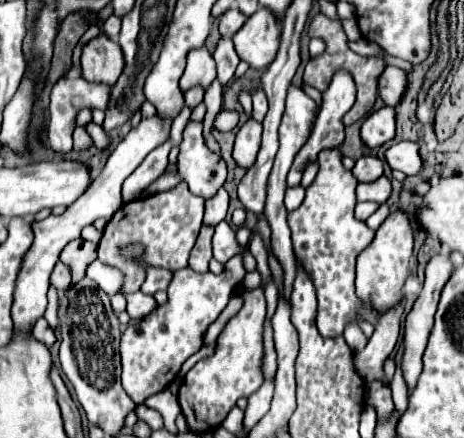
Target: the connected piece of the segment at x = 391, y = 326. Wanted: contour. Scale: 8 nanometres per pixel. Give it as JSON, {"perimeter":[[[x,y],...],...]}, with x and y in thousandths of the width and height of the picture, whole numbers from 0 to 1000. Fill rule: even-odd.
{"perimeter":[[[873,678],[817,724],[817,733],[808,737],[808,760],[795,774],[791,792],[765,806],[765,833],[774,833],[774,847],[782,852],[782,865],[791,874],[808,865],[834,870],[825,856],[825,824],[843,811],[860,774],[860,742],[864,742],[869,705],[873,705]]]}

